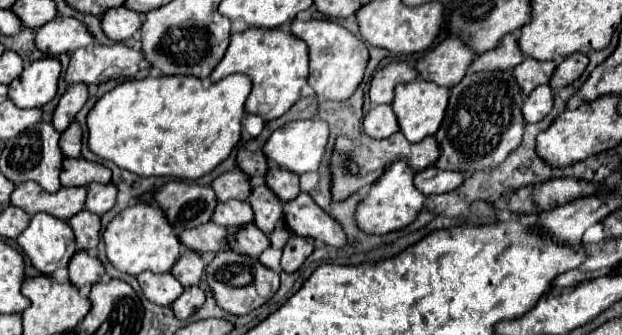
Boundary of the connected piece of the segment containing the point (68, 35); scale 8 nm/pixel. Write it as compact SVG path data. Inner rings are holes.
M56 17L54 21L36 29L36 47L46 55L72 53L80 47L94 45L94 35L86 23L76 17Z

